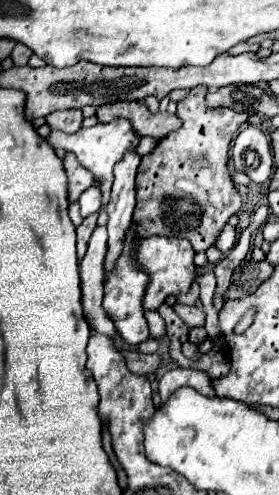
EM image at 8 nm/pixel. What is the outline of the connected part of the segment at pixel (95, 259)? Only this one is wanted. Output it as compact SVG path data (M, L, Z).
M98 227L88 243L86 257L80 261L80 287L84 313L96 333L114 337L116 329L112 319L102 307L104 297L104 253L106 253L106 227Z

